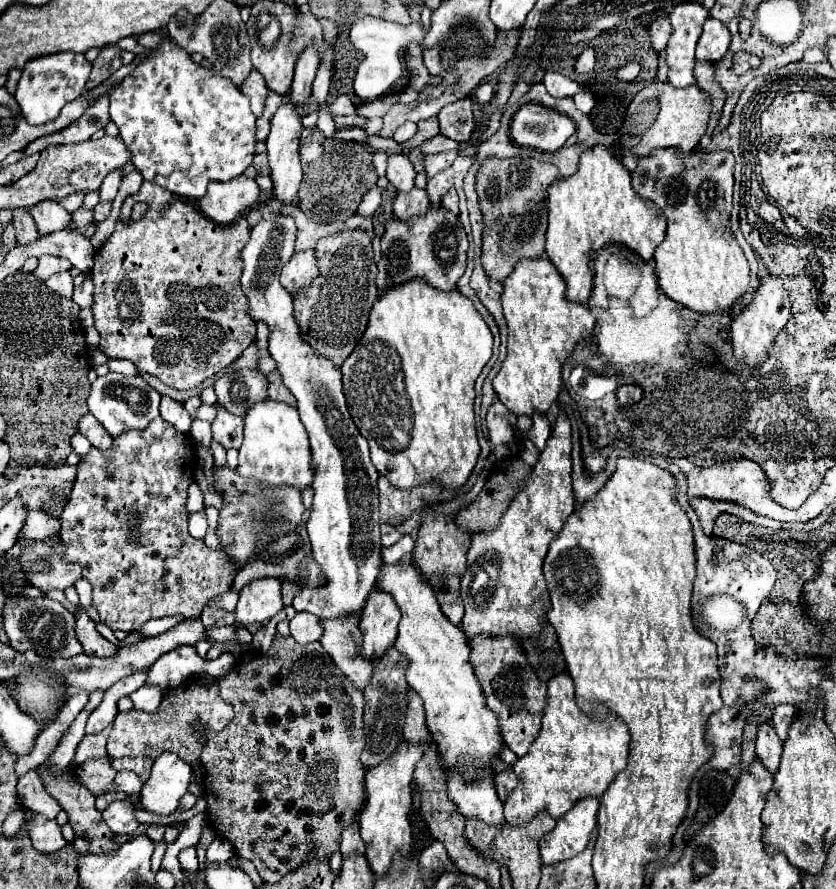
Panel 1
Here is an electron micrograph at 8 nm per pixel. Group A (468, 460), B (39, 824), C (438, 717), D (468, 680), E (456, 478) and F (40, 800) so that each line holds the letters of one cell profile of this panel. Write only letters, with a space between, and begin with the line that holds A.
A E
B
C D
F

